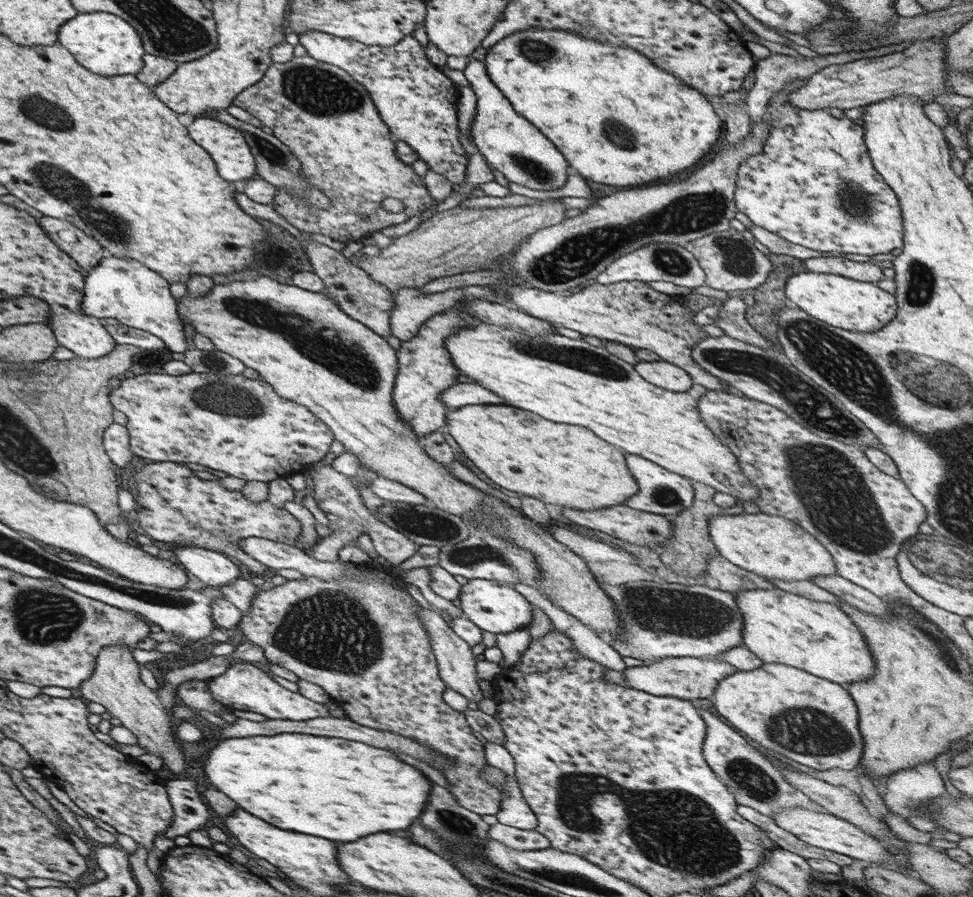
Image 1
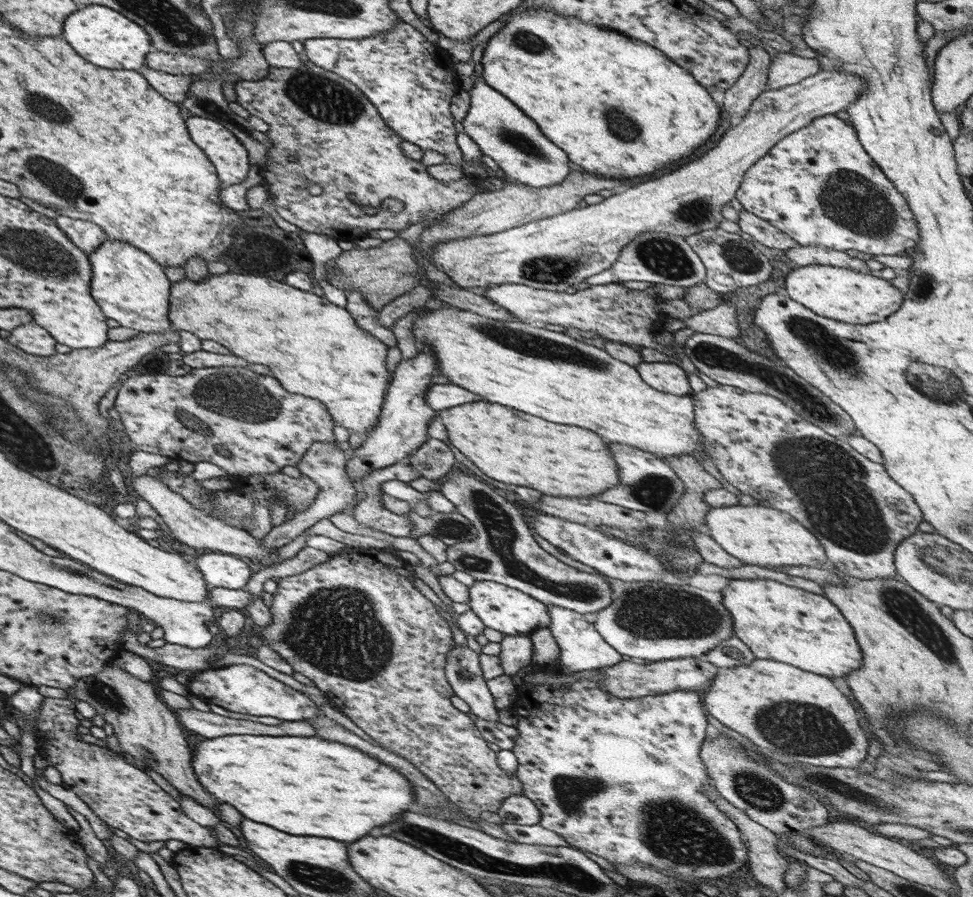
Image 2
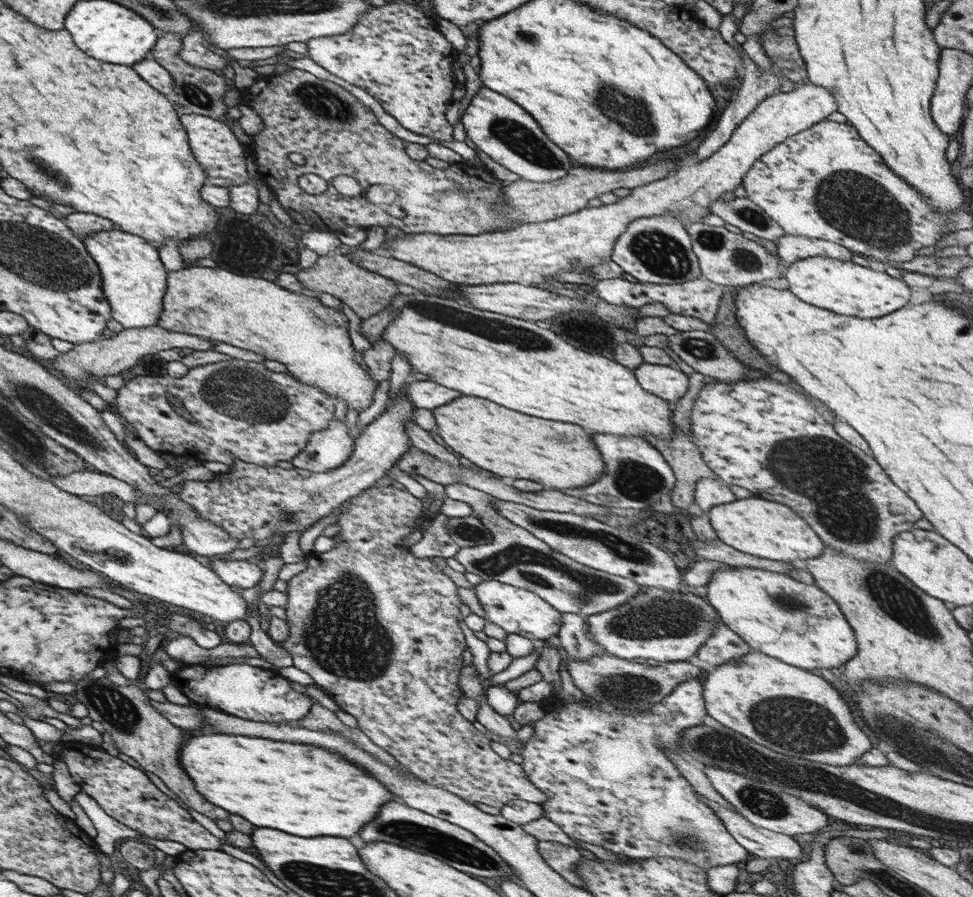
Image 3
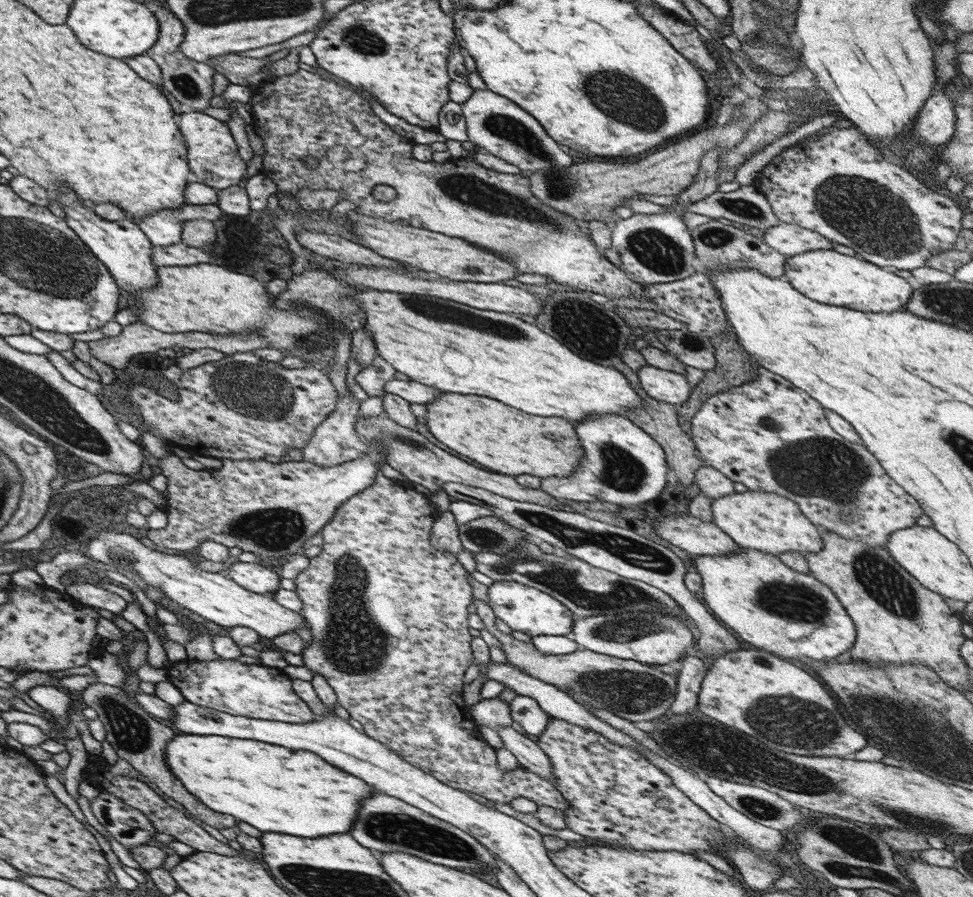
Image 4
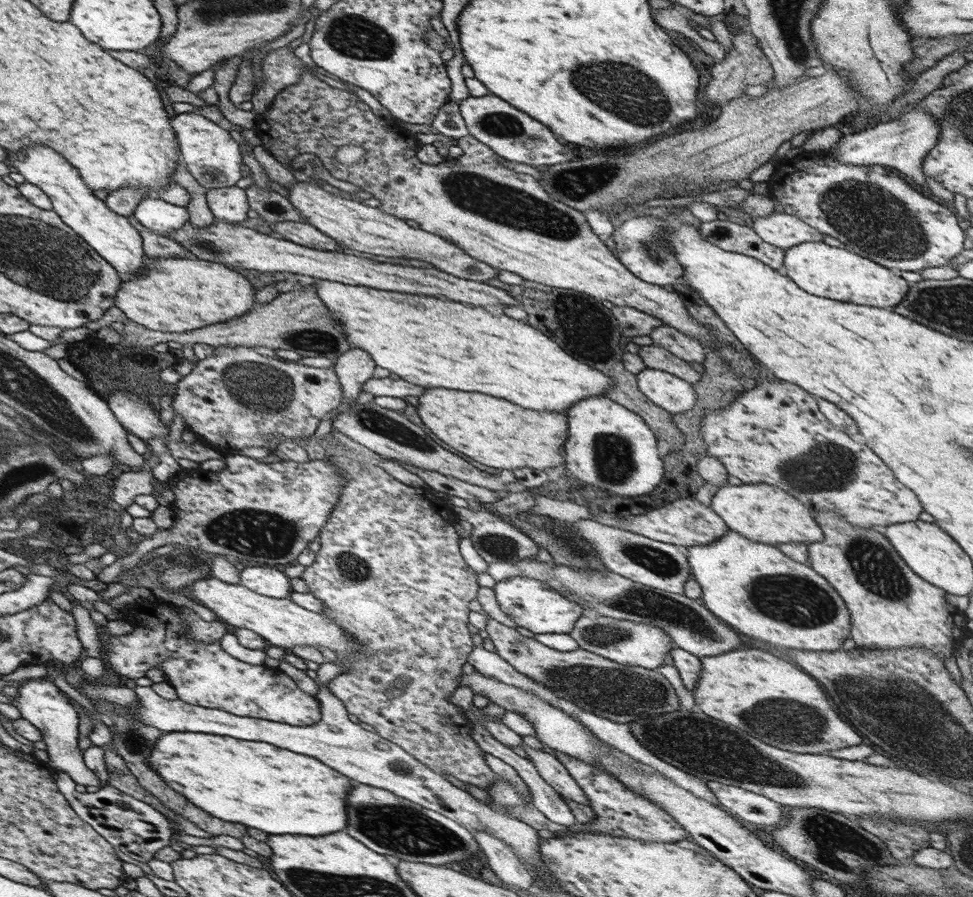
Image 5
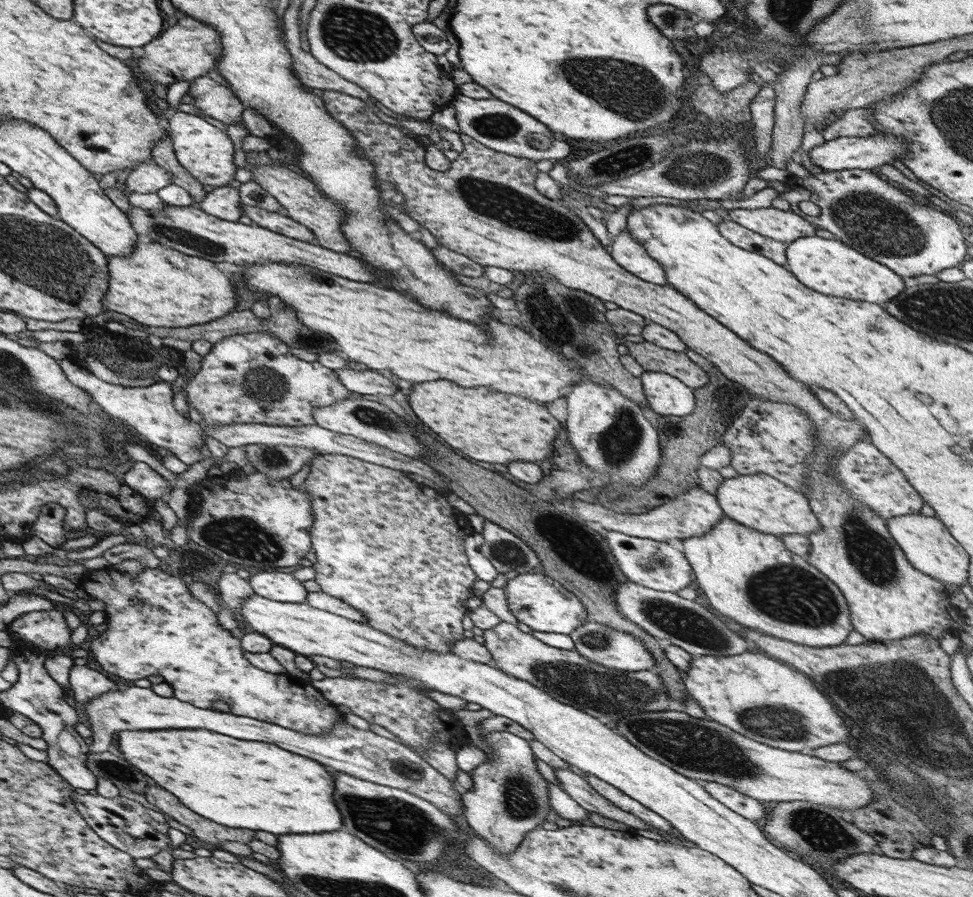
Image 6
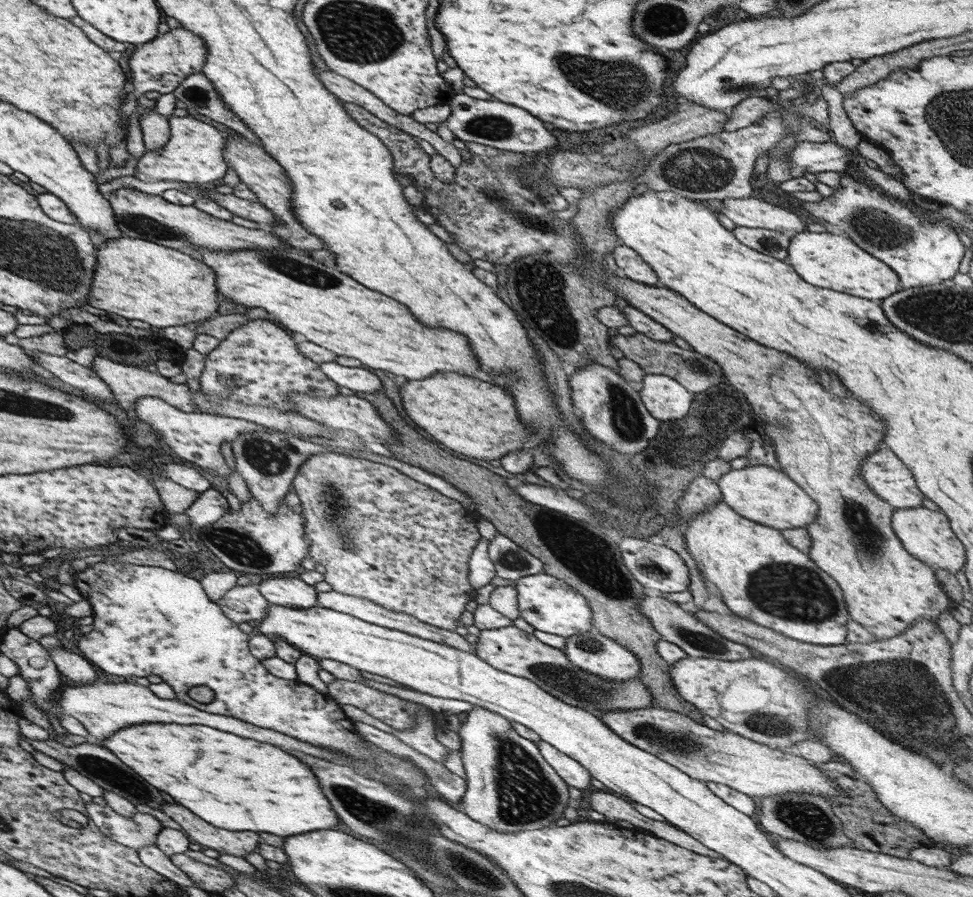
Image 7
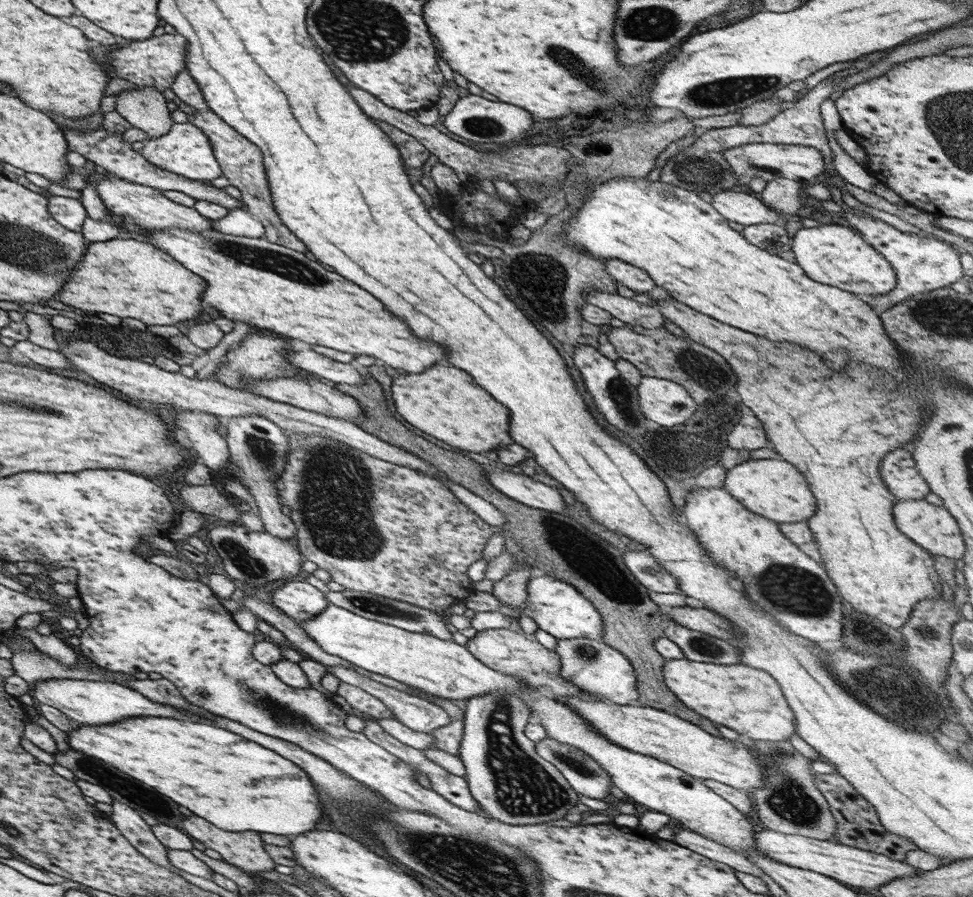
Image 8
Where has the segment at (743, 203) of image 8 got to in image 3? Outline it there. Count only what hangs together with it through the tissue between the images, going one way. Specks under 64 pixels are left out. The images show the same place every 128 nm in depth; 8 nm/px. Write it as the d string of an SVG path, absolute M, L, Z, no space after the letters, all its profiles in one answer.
M784 233L774 244L779 259L786 265L802 258L826 256L837 260L851 260L853 253L843 246L817 238L805 238Z

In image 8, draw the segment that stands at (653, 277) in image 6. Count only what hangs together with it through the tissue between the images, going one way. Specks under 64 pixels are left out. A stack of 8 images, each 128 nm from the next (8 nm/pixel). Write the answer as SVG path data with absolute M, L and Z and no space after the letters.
M619 259L606 261L605 270L616 283L631 289L637 294L646 293L654 286L652 278L649 278L644 270Z

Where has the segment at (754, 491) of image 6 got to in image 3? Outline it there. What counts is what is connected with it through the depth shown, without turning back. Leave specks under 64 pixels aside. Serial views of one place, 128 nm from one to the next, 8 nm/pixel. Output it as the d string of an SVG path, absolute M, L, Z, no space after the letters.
M752 496L712 506L707 513L716 538L743 554L802 564L806 559L817 558L825 547L800 515L779 502Z

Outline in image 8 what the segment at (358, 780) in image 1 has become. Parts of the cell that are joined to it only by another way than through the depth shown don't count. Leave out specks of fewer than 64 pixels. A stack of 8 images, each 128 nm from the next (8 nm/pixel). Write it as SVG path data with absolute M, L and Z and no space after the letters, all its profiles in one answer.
M127 718L123 722L107 726L85 726L66 732L69 749L78 750L87 756L115 766L139 782L155 788L163 796L171 798L175 804L185 806L195 816L205 818L211 825L229 832L253 830L279 836L299 835L315 826L321 818L321 804L315 800L315 790L303 770L293 766L293 762L281 758L279 754L257 746L255 742L243 740L227 730L181 722L173 718Z

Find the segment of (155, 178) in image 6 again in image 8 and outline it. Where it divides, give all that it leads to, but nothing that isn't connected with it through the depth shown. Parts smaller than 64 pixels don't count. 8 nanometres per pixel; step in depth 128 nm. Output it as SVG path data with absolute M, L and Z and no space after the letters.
M188 122L185 124L173 123L163 136L145 140L139 153L149 164L166 170L166 172L184 176L189 180L213 180L217 176L222 176L218 162L212 153L209 139L199 128L191 126Z

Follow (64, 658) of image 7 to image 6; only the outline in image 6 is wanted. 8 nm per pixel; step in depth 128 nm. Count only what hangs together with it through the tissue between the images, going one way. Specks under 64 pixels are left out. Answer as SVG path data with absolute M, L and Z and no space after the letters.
M73 664L68 675L70 689L73 691L74 708L79 709L79 712L76 712L78 720L90 729L91 724L87 720L83 705L88 703L90 698L117 690L119 685L85 664Z

